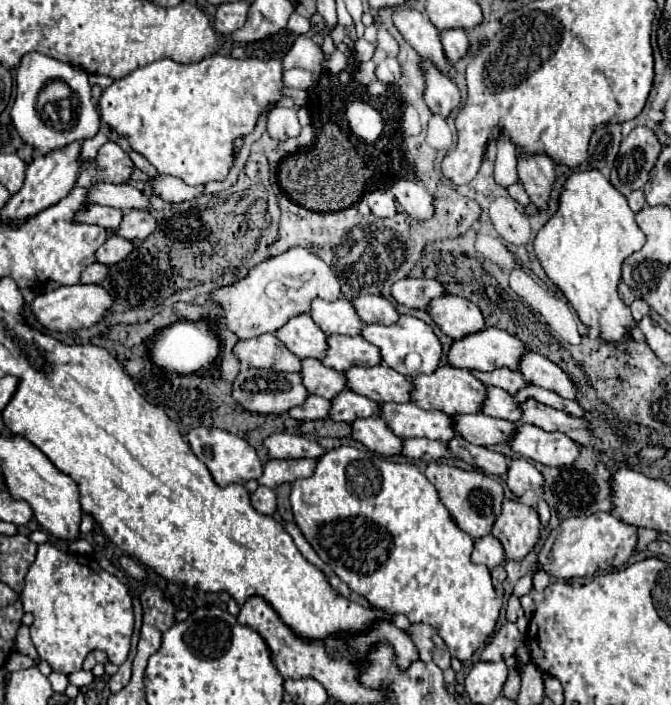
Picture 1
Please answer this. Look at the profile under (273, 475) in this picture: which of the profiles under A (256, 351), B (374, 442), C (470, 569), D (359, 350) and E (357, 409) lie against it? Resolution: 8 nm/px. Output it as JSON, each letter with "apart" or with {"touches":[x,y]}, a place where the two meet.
{"A":"apart","B":"apart","C":{"touches":[307,475]},"D":"apart","E":"apart"}

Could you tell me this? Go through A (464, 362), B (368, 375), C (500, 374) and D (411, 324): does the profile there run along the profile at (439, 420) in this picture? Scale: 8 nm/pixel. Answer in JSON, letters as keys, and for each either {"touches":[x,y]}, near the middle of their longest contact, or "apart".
{"A":"apart","B":{"touches":[393,402]},"C":"apart","D":"apart"}

